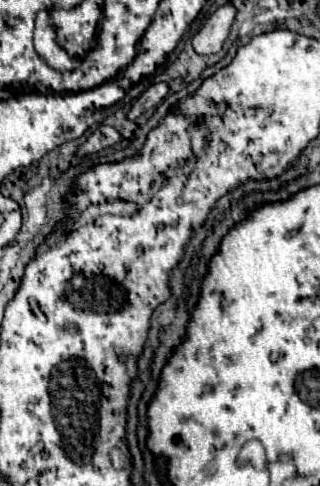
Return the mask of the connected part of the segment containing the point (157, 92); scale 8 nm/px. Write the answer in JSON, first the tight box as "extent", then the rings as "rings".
{"extent":[141,83,169,109],"rings":[[[153,83],[153,85],[141,95],[141,103],[145,103],[147,109],[149,109],[149,107],[155,107],[155,105],[159,105],[159,103],[165,99],[167,91],[169,91],[167,83]]]}

